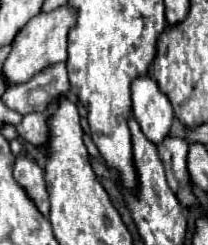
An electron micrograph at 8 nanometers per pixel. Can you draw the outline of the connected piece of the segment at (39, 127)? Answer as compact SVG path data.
M55 99L51 101L44 113L28 113L22 123L16 127L18 135L32 145L42 145L50 139L50 131L46 125L47 118L55 113Z

